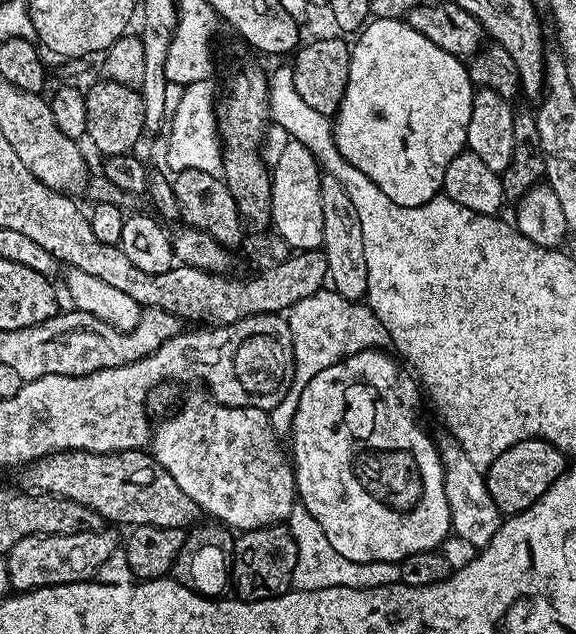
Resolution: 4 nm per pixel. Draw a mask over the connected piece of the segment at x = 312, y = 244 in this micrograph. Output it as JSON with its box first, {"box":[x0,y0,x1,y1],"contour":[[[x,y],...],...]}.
{"box":[270,138,323,252],"contour":[[[288,138],[287,144],[279,151],[275,159],[275,167],[270,168],[271,172],[271,222],[270,226],[280,240],[287,244],[292,252],[318,251],[323,242],[323,214],[321,213],[321,197],[319,196],[319,180],[321,171],[319,162],[301,145],[297,140]]]}

